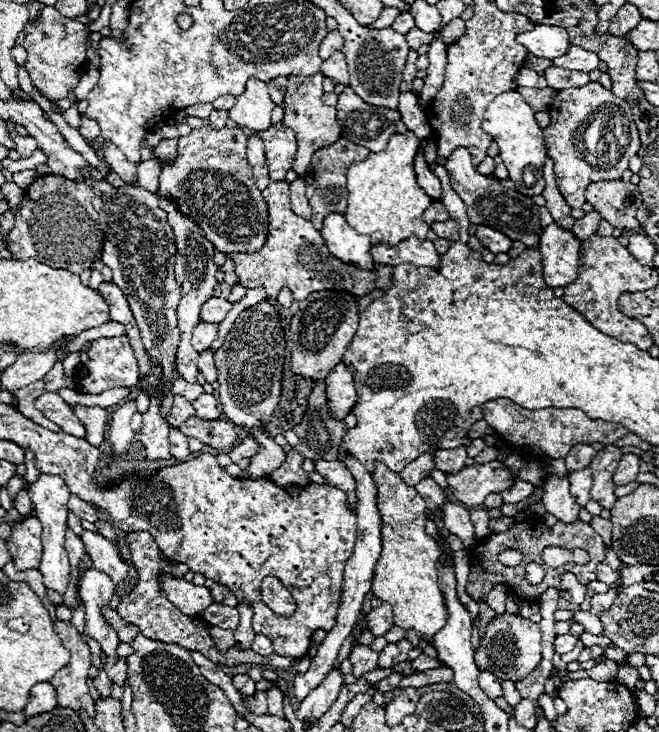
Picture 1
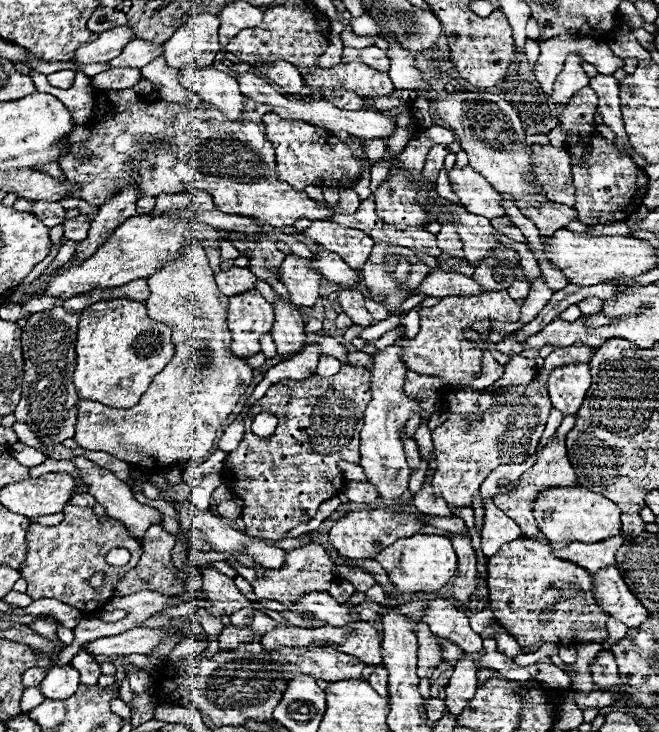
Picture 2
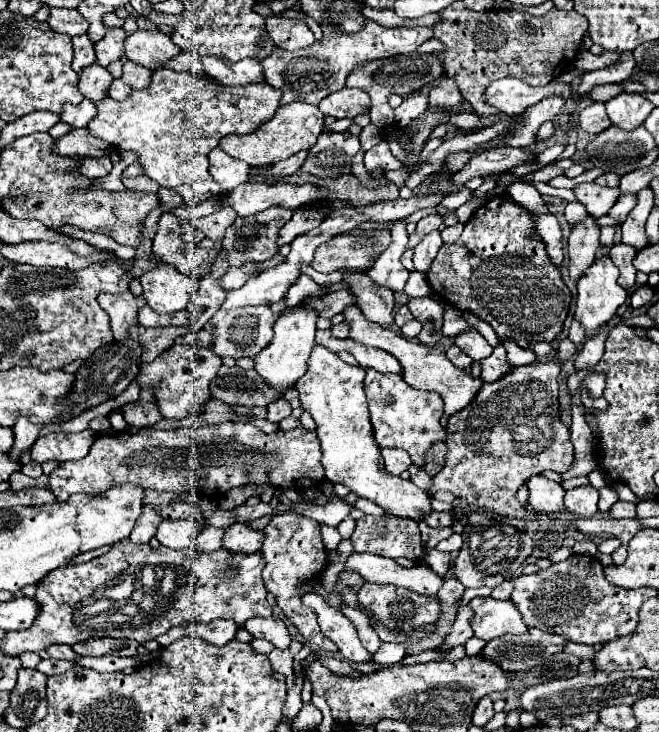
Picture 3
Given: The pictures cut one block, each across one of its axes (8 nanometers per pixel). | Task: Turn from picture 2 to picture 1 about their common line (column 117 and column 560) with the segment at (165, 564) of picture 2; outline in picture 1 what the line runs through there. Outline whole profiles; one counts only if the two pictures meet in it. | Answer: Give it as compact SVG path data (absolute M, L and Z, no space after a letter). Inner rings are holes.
M566 572L562 576L562 584L560 584L560 596L562 598L566 598L568 602L574 602L574 604L580 604L586 596L584 592L586 592L586 586L580 584L572 572Z

